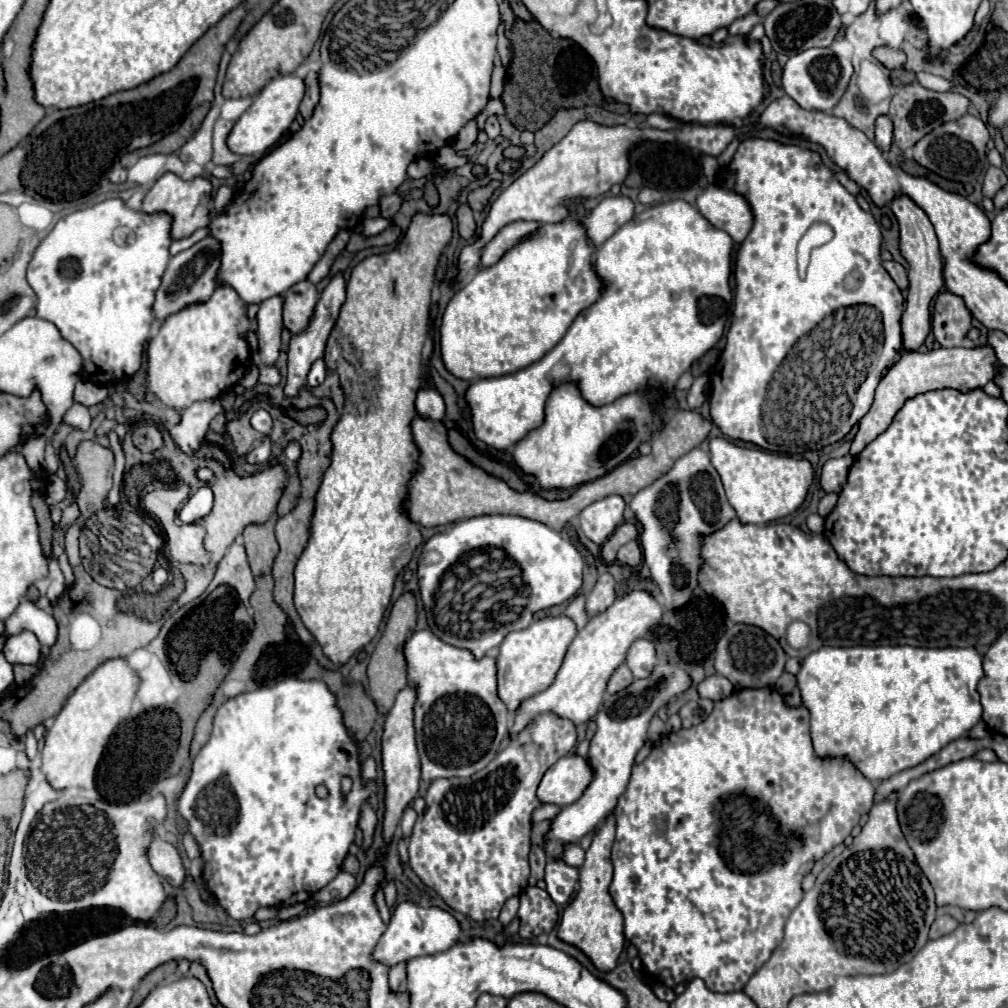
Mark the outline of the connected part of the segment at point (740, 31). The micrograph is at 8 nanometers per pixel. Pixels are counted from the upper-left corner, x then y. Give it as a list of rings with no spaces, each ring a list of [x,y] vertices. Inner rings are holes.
[[[754,12],[754,14],[750,14],[748,18],[744,16],[744,18],[738,18],[738,20],[734,20],[732,24],[730,24],[730,28],[728,28],[728,36],[744,36],[744,34],[748,34],[750,30],[752,30],[752,26],[754,24],[758,24],[760,22],[760,16]]]

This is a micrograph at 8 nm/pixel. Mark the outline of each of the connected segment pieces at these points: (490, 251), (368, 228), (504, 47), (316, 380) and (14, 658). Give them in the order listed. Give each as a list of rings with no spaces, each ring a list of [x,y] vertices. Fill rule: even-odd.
[[[512,222],[508,226],[504,226],[482,250],[482,258],[480,258],[480,264],[486,268],[486,266],[492,266],[496,264],[510,248],[514,248],[516,244],[520,244],[526,236],[534,234],[540,230],[540,222]]]
[[[374,218],[374,220],[364,220],[362,234],[364,234],[364,236],[376,236],[376,234],[380,234],[382,230],[386,230],[388,226],[390,226],[390,220],[388,220],[388,218]]]
[[[500,26],[500,30],[498,30],[498,54],[500,54],[500,58],[502,58],[502,62],[504,62],[504,66],[508,66],[508,60],[510,60],[510,44],[508,44],[508,38],[504,36],[504,26]]]
[[[316,360],[307,375],[307,384],[316,387],[322,384],[326,378],[326,365],[324,360]]]
[[[24,630],[12,638],[8,638],[6,646],[4,646],[4,658],[10,664],[38,664],[40,660],[40,642],[38,638]]]

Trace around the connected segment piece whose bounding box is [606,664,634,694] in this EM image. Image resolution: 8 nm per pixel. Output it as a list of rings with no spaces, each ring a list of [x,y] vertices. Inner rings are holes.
[[[622,664],[622,666],[616,668],[616,672],[612,674],[612,678],[608,680],[606,692],[608,692],[608,694],[616,694],[616,692],[620,692],[622,688],[626,688],[628,684],[632,684],[632,680],[634,680],[634,676],[632,676],[630,668],[628,668],[626,664]]]

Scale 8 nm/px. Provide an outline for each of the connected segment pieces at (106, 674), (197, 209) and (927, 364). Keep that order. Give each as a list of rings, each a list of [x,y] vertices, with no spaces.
[[[126,660],[104,662],[74,690],[44,738],[42,772],[54,790],[94,786],[94,774],[104,746],[114,728],[128,718],[136,690],[138,676],[128,668]]]
[[[164,174],[162,178],[156,180],[156,184],[150,188],[142,202],[142,212],[146,214],[158,214],[164,212],[172,216],[172,226],[170,226],[170,236],[172,240],[182,240],[188,238],[196,228],[202,228],[208,224],[208,198],[210,198],[212,186],[204,178],[194,178],[190,182],[184,182],[176,174]]]
[[[978,346],[974,350],[968,350],[968,348],[936,348],[936,350],[930,350],[926,354],[904,352],[902,358],[880,380],[870,412],[860,420],[858,434],[852,442],[850,454],[852,456],[860,454],[874,438],[878,438],[892,424],[896,412],[904,406],[906,400],[910,400],[918,394],[926,394],[930,390],[942,390],[942,388],[954,388],[960,392],[984,388],[990,382],[996,366],[998,366],[996,356],[994,356],[992,348],[988,348],[988,346]]]

